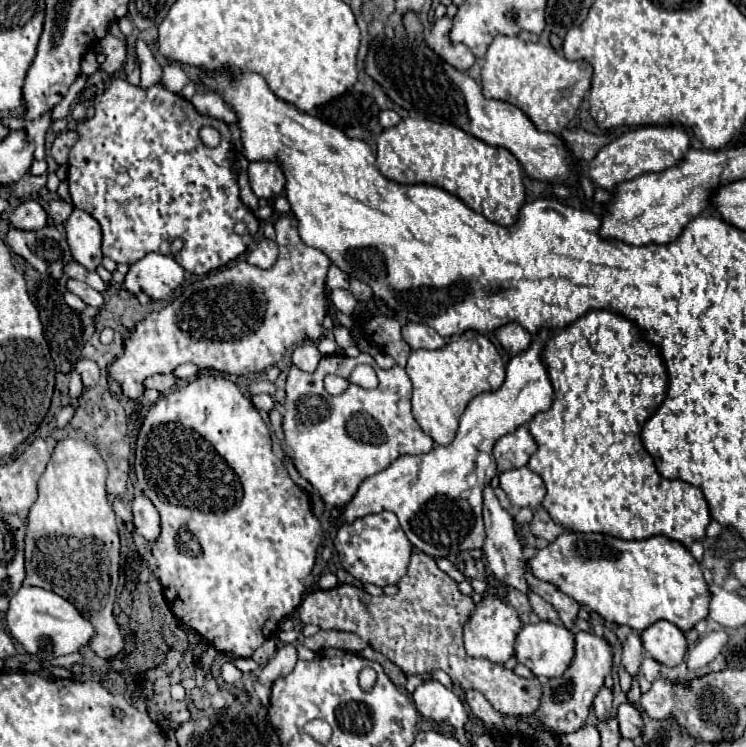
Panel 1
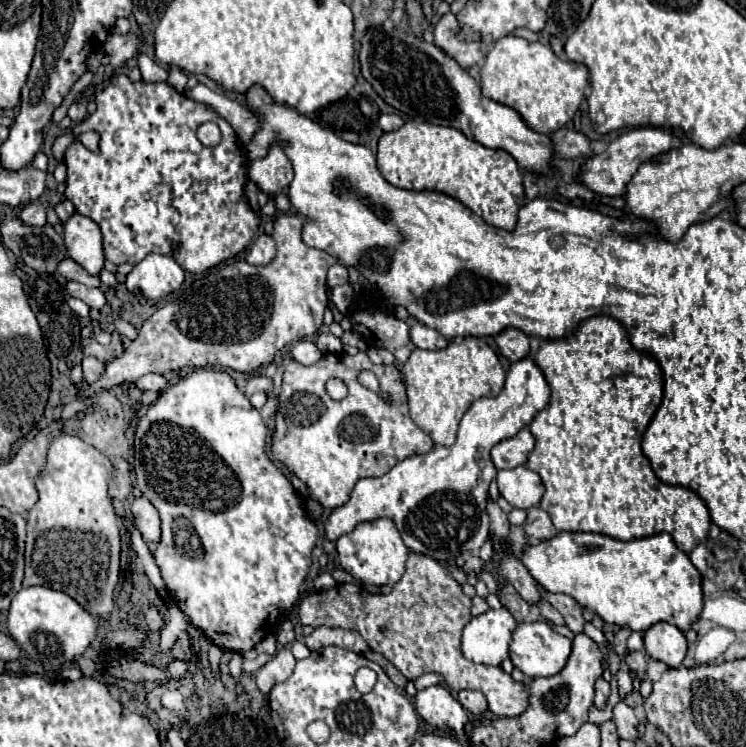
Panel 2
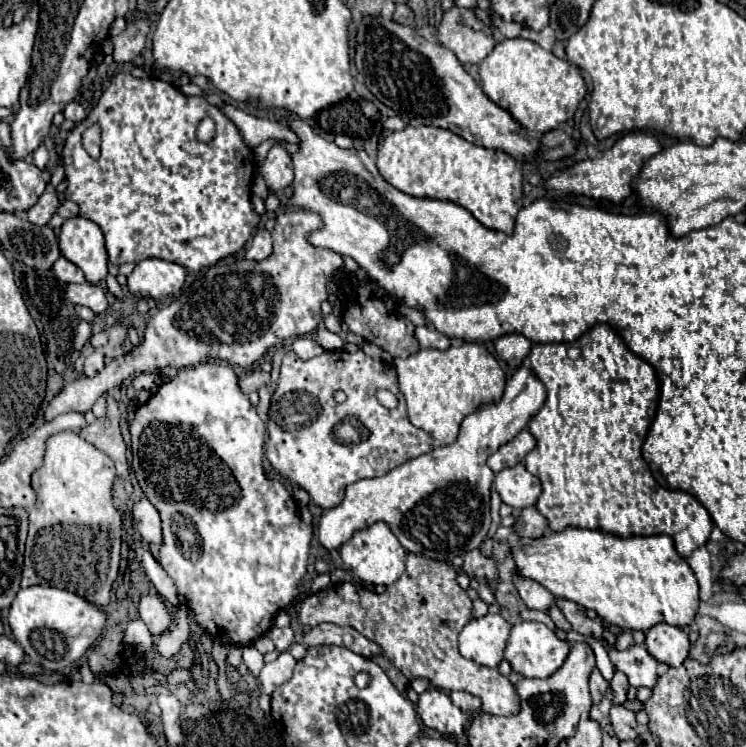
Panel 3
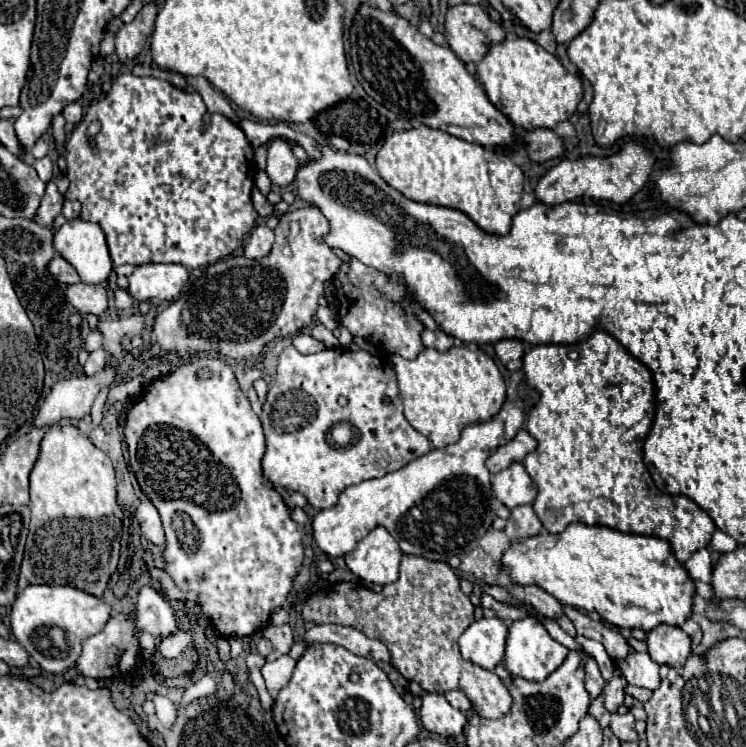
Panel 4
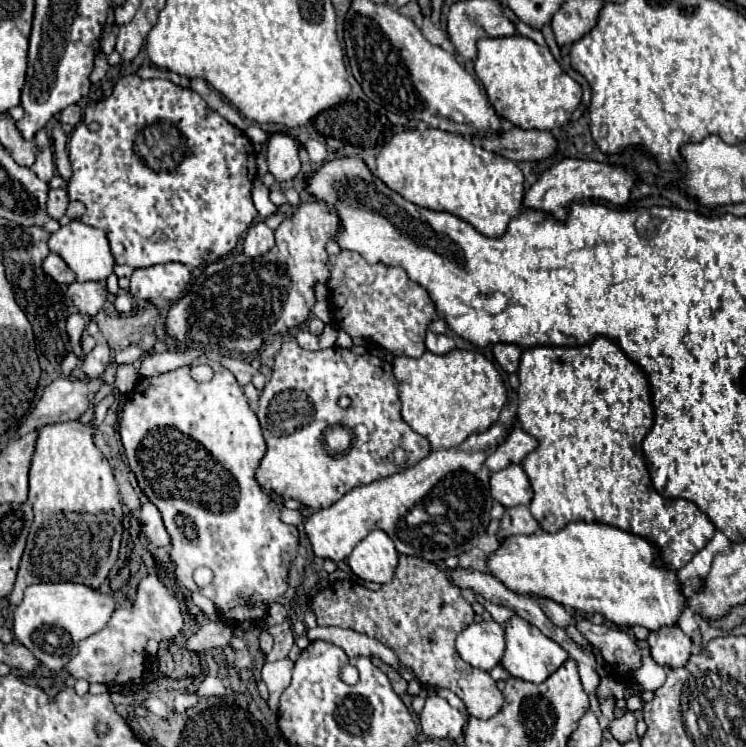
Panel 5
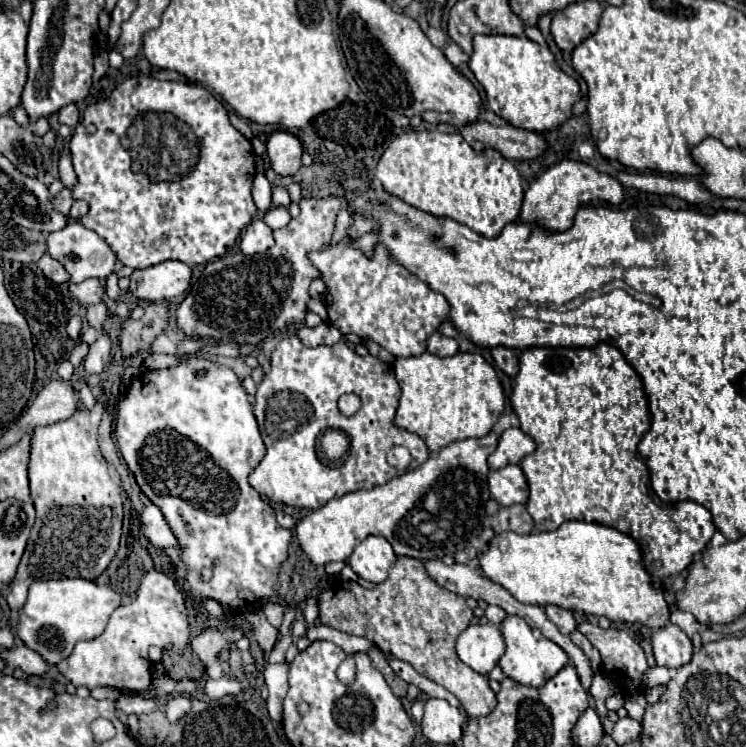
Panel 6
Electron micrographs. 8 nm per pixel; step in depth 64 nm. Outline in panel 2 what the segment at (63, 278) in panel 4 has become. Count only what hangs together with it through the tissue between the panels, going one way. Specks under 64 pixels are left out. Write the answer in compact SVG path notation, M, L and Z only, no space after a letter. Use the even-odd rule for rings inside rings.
M64 258L58 266L58 274L62 274L66 280L76 280L82 282L86 286L96 286L100 288L100 278L98 276L90 276L84 268L80 268L80 264L76 264L72 258Z

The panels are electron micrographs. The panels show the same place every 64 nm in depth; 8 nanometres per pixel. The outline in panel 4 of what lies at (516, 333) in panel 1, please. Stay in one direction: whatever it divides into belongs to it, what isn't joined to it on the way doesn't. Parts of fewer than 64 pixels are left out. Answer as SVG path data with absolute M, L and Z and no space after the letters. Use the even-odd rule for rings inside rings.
M510 338L510 340L500 340L494 344L496 356L508 370L520 370L522 368L522 358L526 352L526 344L522 340Z

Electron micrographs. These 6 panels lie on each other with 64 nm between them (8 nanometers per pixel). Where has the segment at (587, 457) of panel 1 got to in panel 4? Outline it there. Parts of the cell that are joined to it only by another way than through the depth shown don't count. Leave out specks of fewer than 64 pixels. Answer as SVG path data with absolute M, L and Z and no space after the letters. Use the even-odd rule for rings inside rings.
M596 330L596 332L592 334L592 344L590 344L590 338L586 338L586 340L578 342L578 344L574 344L574 346L566 346L566 344L560 344L560 346L558 346L558 344L534 346L534 348L532 348L530 352L526 352L526 356L524 356L524 374L526 374L526 382L528 382L534 390L540 392L540 400L530 408L530 412L528 412L528 416L526 416L526 430L538 440L538 446L536 446L534 452L530 452L530 454L526 456L524 468L526 468L526 472L532 476L532 480L534 480L536 486L538 486L538 496L536 496L536 500L534 500L534 512L536 512L538 518L542 520L544 528L548 528L548 532L552 532L552 534L554 534L554 532L562 532L568 524L572 524L572 522L582 522L582 524L588 524L588 526L594 526L594 524L608 526L608 528L614 528L614 530L618 530L618 532L656 536L656 538L664 538L664 540L668 540L668 542L672 544L672 550L674 550L678 562L686 562L696 550L708 546L708 542L710 542L710 538L712 538L712 534L714 534L714 530L716 530L712 518L710 518L692 498L688 498L688 496L672 496L672 494L670 494L670 508L668 508L668 504L664 502L664 498L668 498L668 496L662 496L662 494L658 492L658 488L654 486L654 480L652 480L652 476L648 474L648 468L646 468L646 464L644 464L644 460L642 460L644 438L646 438L646 434L648 434L648 430L650 430L650 426L652 426L652 422L654 422L654 412L656 412L656 392L654 392L652 374L650 374L650 370L648 370L642 362L638 362L634 356L630 356L630 354L626 352L626 348L624 348L612 334L608 334L608 332L604 332L604 330ZM570 350L578 350L578 354L580 354L578 360L570 360L570 358L568 358L568 352L570 352Z

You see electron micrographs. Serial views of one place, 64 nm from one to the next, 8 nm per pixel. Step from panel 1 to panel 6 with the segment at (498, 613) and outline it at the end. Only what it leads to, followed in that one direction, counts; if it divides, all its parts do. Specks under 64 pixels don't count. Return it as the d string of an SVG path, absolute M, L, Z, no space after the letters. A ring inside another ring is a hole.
M494 624L468 626L456 640L456 652L464 664L480 674L488 674L504 654L502 632Z

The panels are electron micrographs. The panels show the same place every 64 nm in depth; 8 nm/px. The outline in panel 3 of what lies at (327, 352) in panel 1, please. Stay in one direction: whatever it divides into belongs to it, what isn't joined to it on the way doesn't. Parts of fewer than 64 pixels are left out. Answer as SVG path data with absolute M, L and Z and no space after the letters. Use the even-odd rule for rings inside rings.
M324 324L318 326L318 330L316 330L316 334L314 334L314 340L316 340L324 350L342 350L342 346L344 346L342 338L340 338L338 334L328 332L328 330L324 328Z

